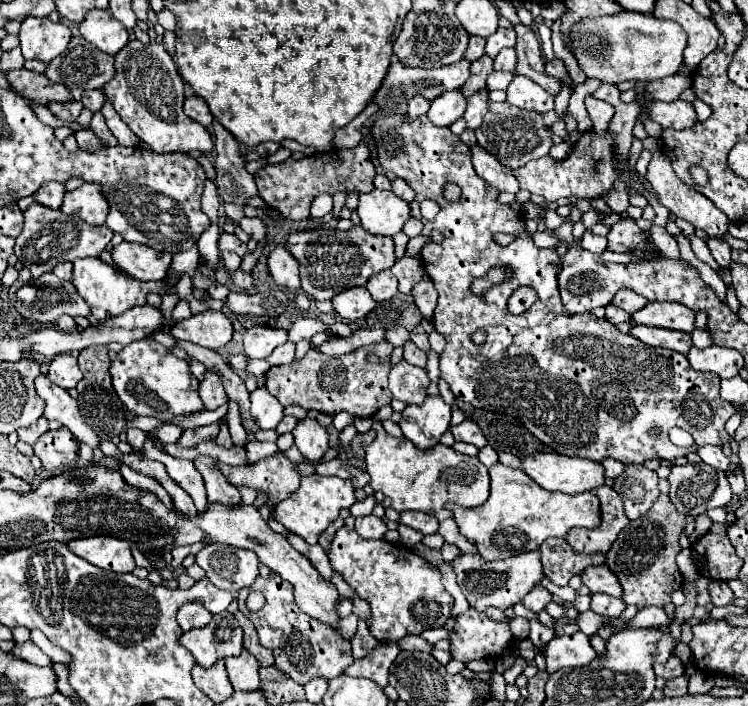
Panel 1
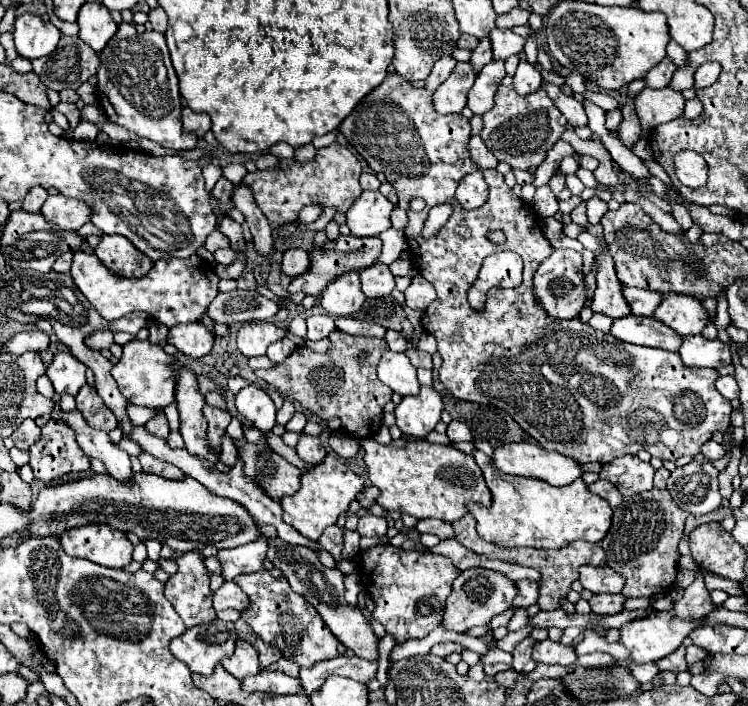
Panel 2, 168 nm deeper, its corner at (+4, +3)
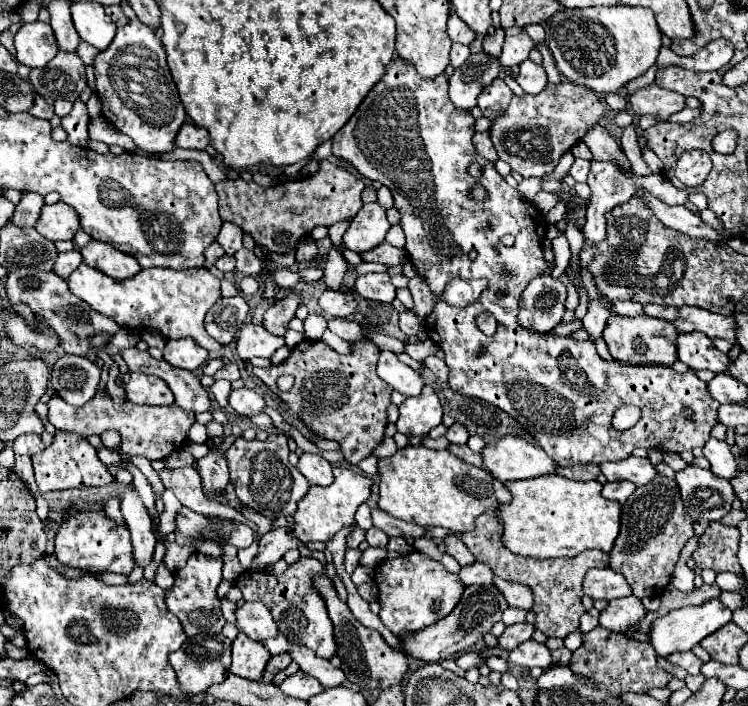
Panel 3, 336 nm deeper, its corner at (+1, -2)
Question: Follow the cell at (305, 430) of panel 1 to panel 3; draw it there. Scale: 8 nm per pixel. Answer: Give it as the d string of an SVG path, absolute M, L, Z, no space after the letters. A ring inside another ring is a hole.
M304 453L304 455L300 455L298 471L308 479L310 485L328 487L332 483L332 479L334 479L332 465L324 457L320 457L316 453Z

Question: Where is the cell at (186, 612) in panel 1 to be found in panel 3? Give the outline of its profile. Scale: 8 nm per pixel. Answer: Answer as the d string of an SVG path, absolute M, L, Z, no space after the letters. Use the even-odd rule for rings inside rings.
M192 553L188 563L174 573L174 585L166 591L168 609L180 619L184 633L194 637L198 633L220 633L226 625L226 619L220 611L220 599L216 595L216 587L222 581L222 559L214 559L202 553Z

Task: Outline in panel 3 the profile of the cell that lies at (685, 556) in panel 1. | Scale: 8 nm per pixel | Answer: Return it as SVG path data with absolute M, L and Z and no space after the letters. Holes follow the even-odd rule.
M710 599L700 607L680 607L654 621L650 631L650 643L656 647L656 653L662 657L668 657L670 653L676 653L676 651L690 651L706 635L730 623L730 619L732 619L732 611L720 599Z

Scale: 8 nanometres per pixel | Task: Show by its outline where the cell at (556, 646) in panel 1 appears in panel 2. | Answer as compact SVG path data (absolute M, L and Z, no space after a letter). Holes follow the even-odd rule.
M547 638L533 646L533 660L557 666L573 666L577 662L577 652L573 644L561 644Z

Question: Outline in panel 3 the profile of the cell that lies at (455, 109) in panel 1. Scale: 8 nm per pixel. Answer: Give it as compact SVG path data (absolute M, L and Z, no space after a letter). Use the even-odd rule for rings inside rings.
M484 51L472 53L464 65L460 65L454 75L450 75L450 99L460 109L476 107L476 97L480 91L492 83L504 67L500 67L498 57Z

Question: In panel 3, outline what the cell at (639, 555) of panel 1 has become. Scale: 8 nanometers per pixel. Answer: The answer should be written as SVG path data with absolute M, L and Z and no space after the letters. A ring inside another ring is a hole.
M658 475L652 483L638 487L622 505L622 529L610 551L610 569L626 577L636 597L658 595L670 583L684 543L694 535L692 525L694 521L682 505L676 479Z

